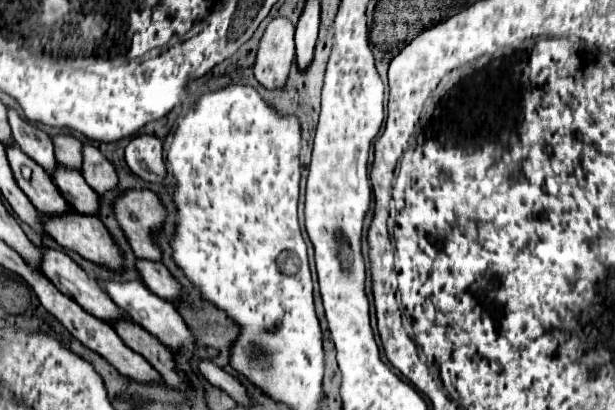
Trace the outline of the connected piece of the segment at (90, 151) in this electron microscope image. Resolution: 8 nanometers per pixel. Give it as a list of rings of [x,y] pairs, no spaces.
[[[82,145],[82,177],[96,193],[104,193],[118,183],[112,163],[94,145]]]

